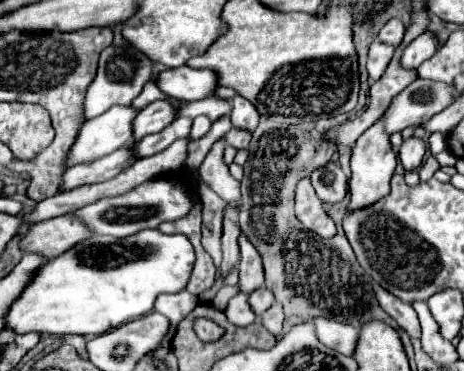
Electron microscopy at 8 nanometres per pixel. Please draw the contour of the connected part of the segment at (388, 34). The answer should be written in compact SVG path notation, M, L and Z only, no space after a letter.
M390 20L378 34L378 40L380 42L386 42L386 44L392 44L392 46L400 46L402 44L402 38L404 38L404 24L400 20Z

